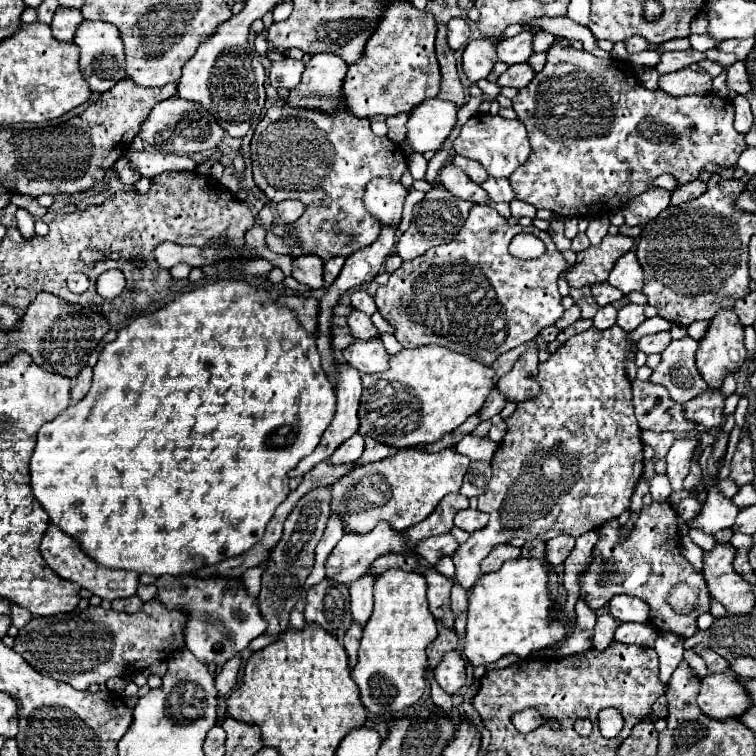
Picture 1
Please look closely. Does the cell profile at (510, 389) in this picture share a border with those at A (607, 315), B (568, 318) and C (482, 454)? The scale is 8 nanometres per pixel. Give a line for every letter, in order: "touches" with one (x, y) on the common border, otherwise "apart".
A: apart
B: apart
C: apart

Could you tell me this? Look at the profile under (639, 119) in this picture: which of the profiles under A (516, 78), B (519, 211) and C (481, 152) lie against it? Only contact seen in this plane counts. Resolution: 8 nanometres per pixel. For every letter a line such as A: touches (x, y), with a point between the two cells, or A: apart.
A: touches (527, 83)
B: touches (526, 202)
C: touches (529, 146)

